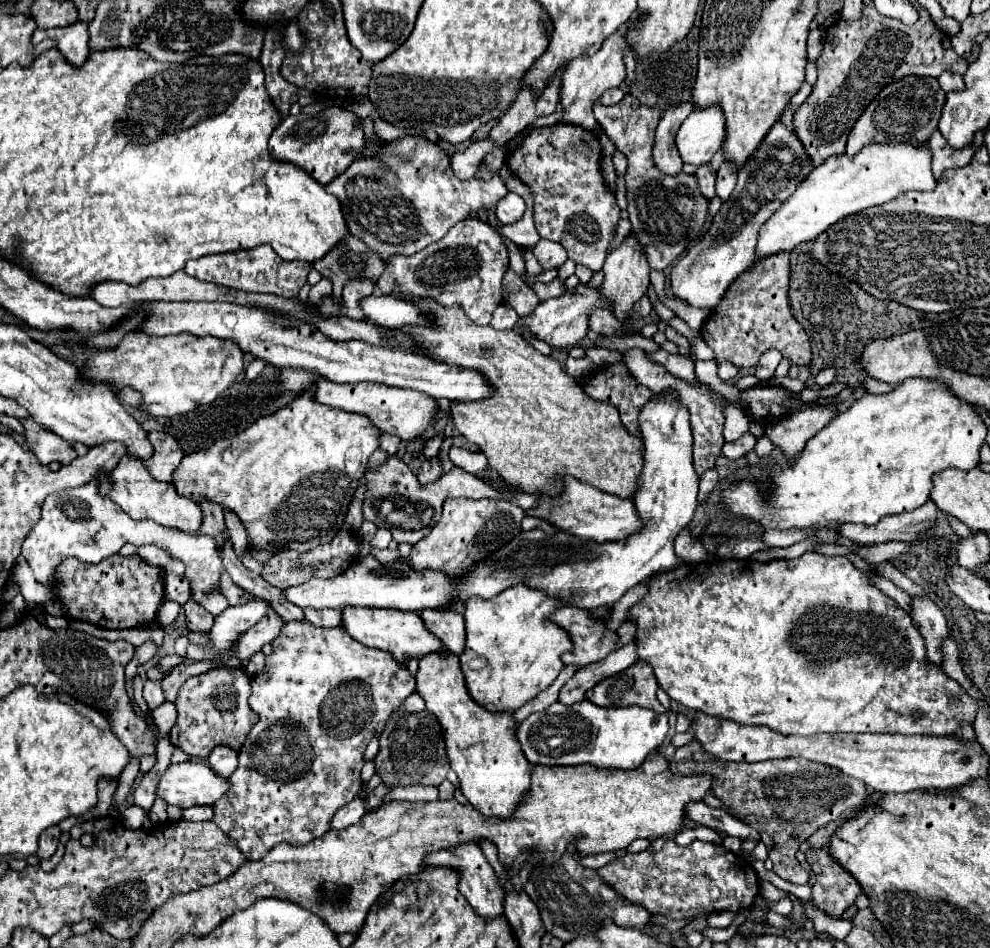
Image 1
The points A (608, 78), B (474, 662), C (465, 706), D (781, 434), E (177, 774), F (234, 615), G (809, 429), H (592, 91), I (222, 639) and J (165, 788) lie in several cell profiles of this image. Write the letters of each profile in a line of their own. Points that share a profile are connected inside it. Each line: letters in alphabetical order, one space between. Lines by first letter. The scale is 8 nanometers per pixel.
A H
B
C
D G
E J
F I

